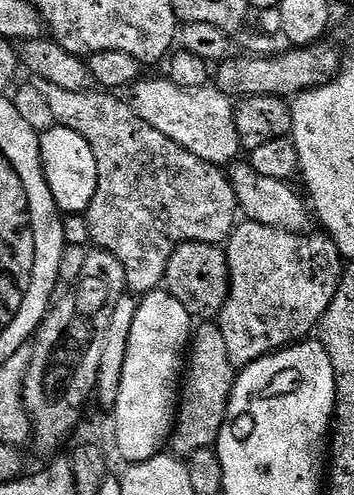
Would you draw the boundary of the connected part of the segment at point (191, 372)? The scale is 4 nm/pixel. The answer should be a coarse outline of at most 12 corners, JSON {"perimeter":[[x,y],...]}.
{"perimeter":[[217,322],[193,332],[169,450],[217,444],[236,378]]}

